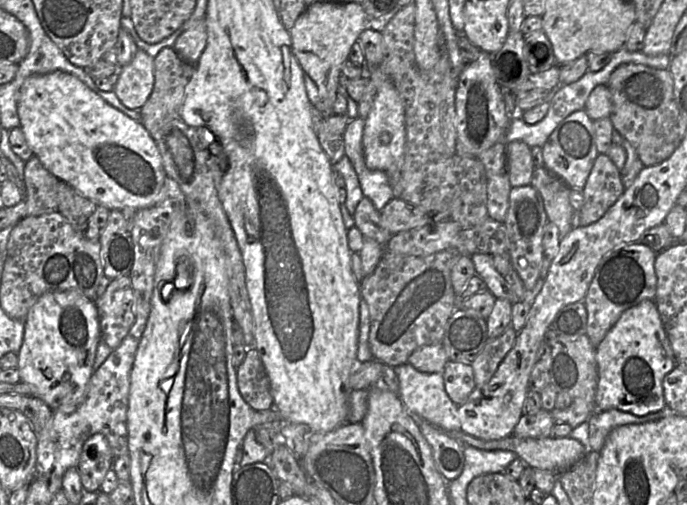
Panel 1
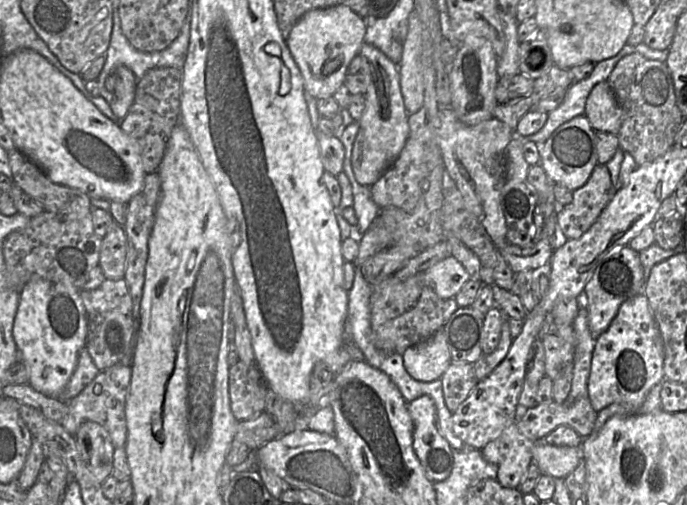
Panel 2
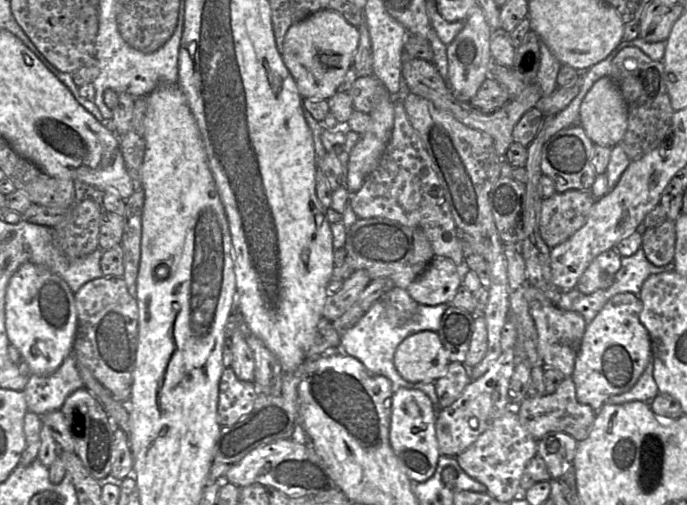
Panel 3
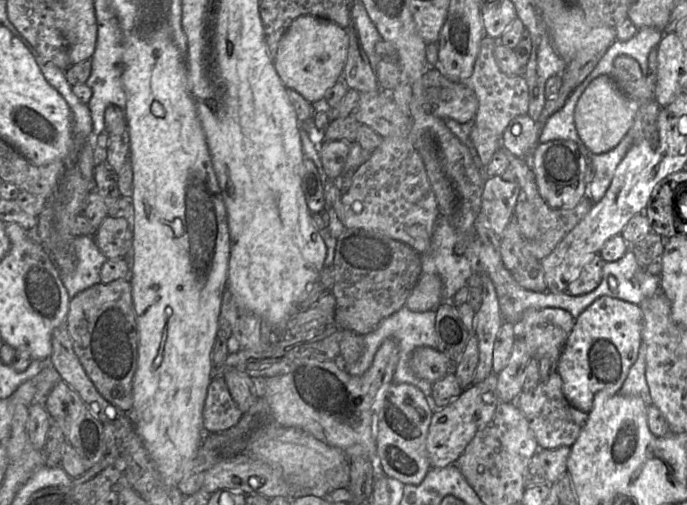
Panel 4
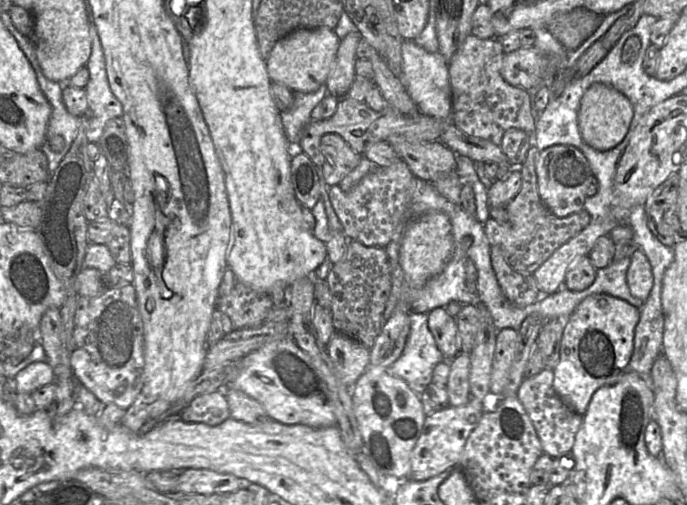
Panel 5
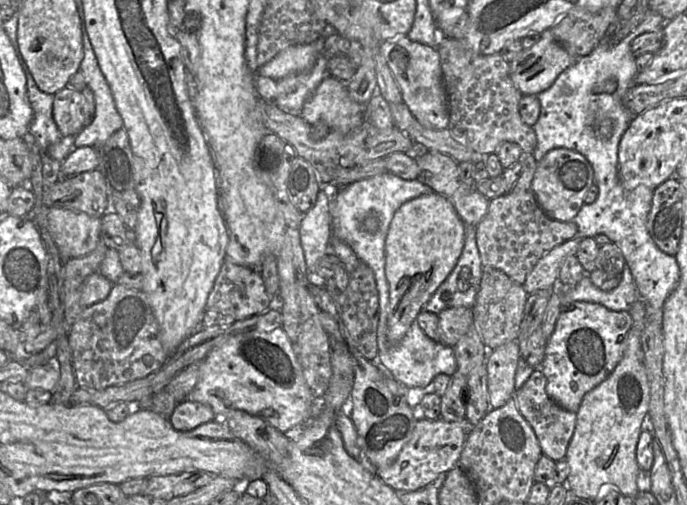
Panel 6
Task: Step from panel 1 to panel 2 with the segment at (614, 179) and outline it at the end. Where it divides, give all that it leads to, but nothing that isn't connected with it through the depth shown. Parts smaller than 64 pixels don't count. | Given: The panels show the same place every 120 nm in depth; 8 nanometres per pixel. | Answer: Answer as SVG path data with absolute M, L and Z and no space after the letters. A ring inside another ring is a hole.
M597 163L587 182L572 191L572 201L557 210L555 223L560 237L579 238L595 222L616 190L606 164Z

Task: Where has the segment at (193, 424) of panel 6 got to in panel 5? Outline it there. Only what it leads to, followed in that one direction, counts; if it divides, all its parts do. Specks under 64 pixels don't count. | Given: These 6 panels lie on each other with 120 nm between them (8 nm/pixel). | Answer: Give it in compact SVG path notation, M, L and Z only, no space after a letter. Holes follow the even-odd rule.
M217 390L194 398L180 413L184 422L205 423L216 426L230 418L225 391Z

